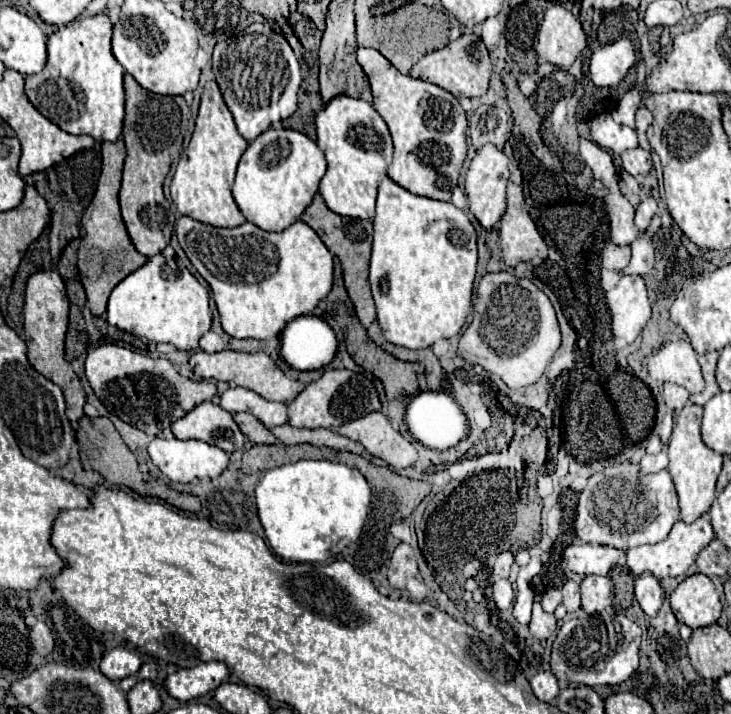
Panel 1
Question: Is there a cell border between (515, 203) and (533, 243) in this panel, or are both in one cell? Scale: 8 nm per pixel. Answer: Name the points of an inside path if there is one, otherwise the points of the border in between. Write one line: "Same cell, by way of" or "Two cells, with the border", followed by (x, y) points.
Same cell, by way of (514, 228)

